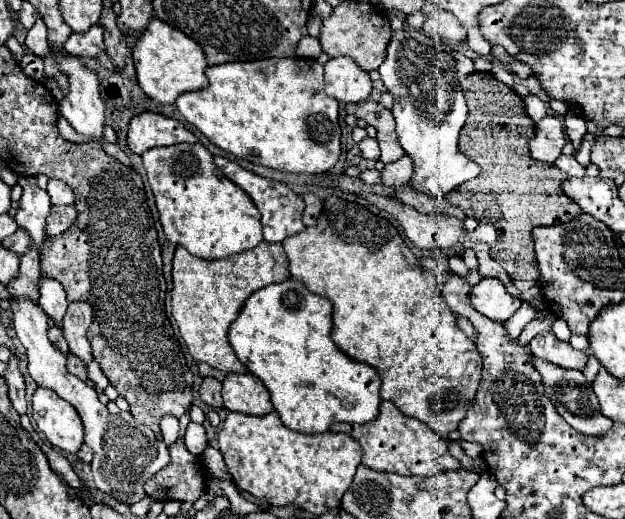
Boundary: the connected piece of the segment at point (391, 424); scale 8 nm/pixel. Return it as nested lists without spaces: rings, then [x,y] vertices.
[[[381,402],[377,420],[369,424],[333,424],[329,430],[345,432],[355,438],[363,448],[361,464],[377,472],[395,472],[405,476],[437,476],[441,472],[461,468],[459,460],[449,454],[447,442],[439,434],[429,430],[427,424],[401,414],[393,402]]]

